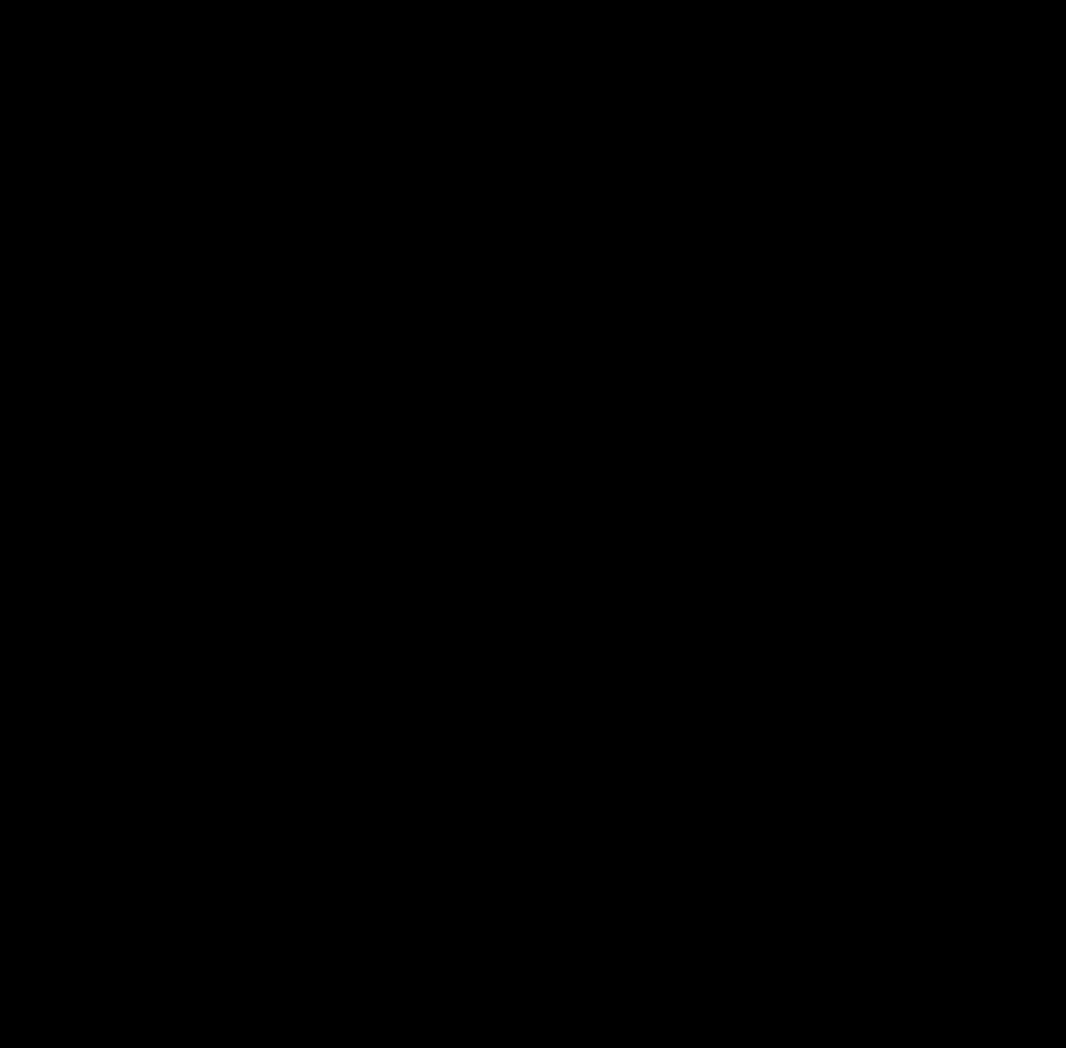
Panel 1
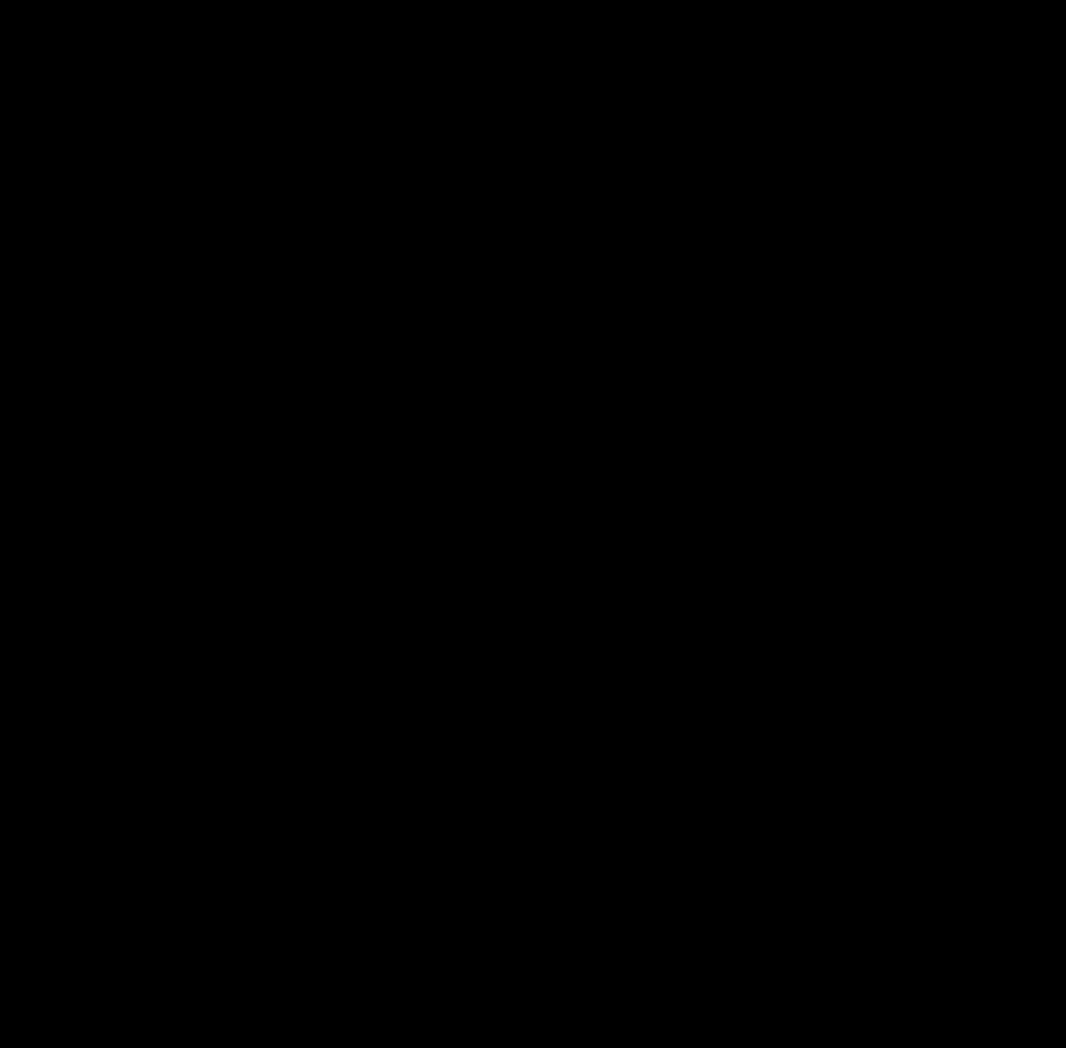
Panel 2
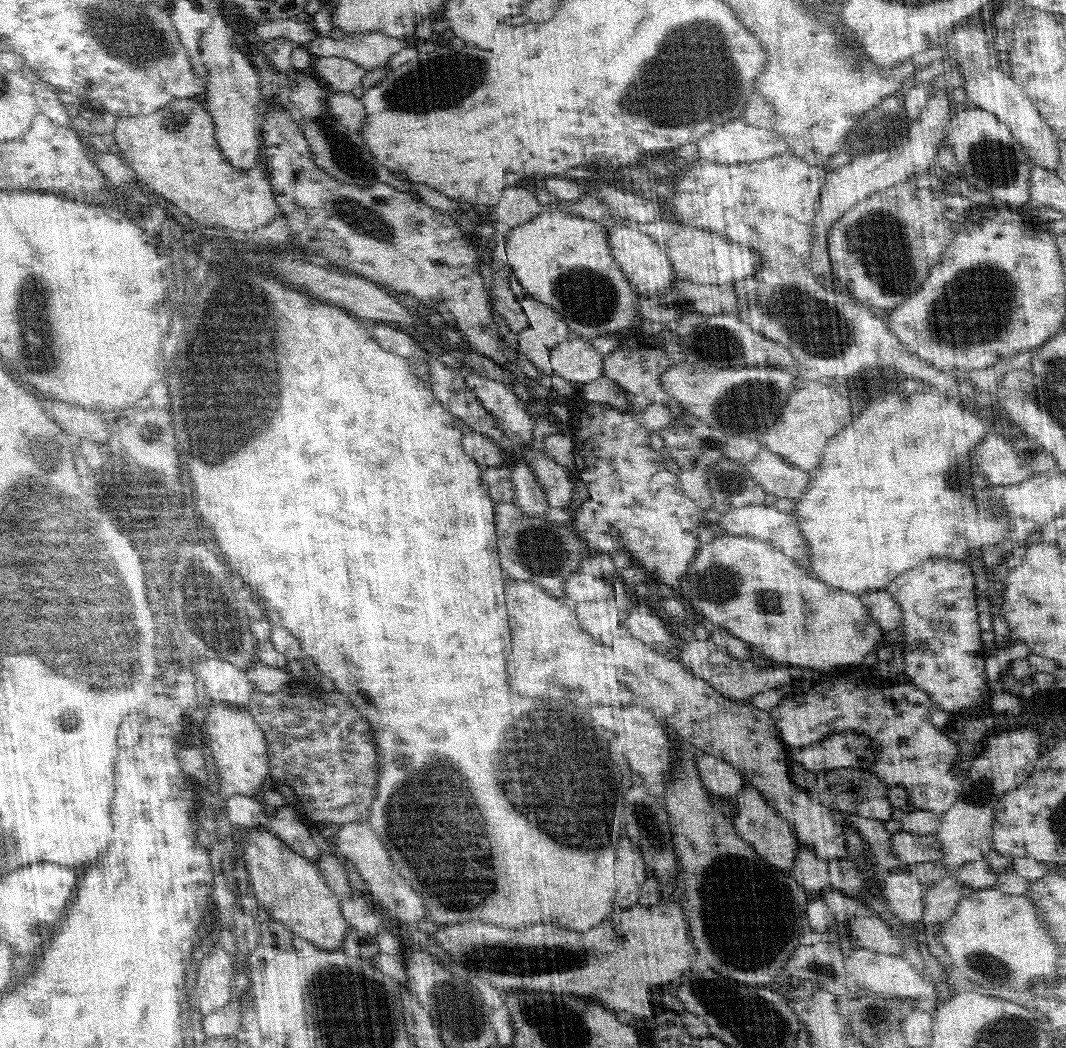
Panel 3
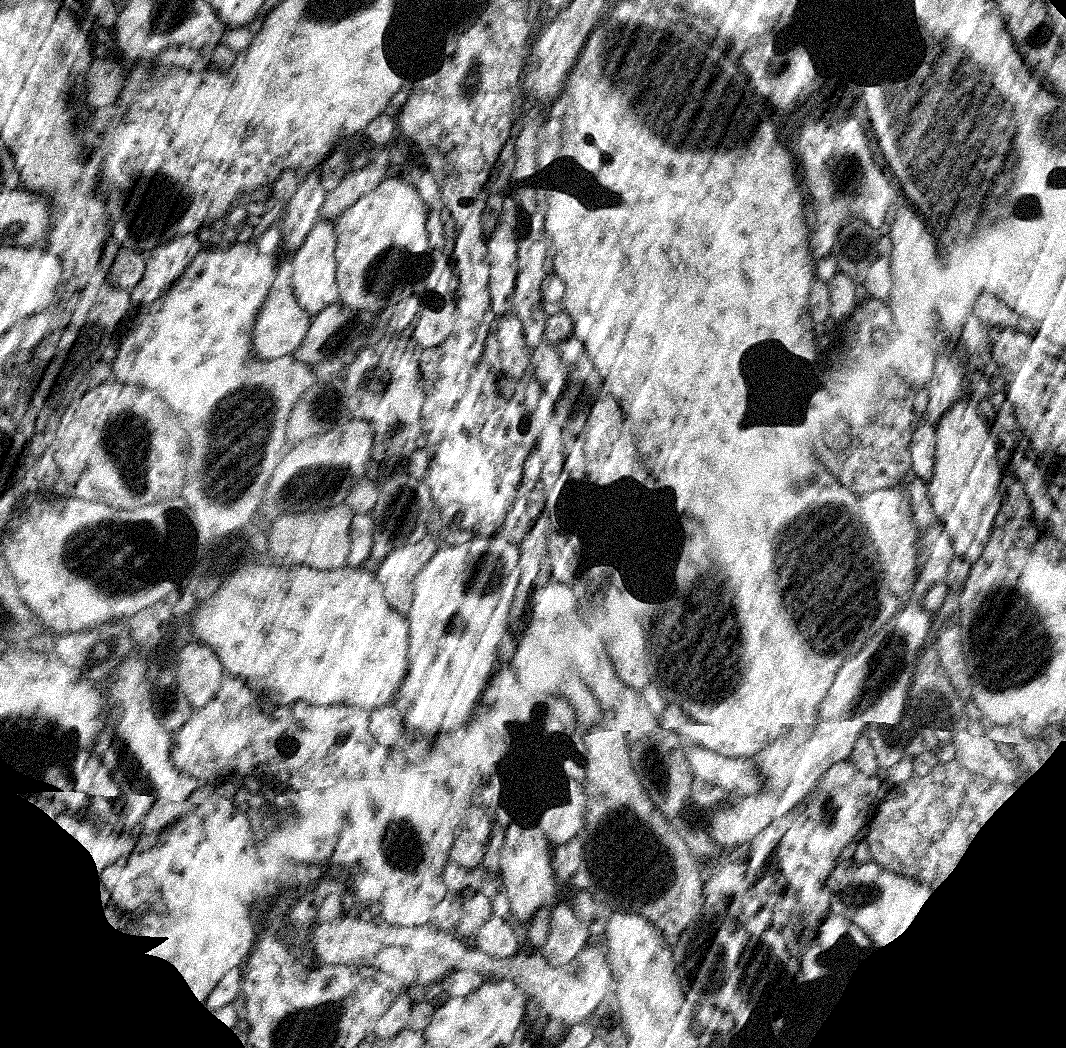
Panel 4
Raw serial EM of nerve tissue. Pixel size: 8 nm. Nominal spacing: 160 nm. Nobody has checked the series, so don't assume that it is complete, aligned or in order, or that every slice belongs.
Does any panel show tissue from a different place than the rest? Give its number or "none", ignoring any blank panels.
none

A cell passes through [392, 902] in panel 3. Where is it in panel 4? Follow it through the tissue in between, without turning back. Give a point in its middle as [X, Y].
[887, 517]

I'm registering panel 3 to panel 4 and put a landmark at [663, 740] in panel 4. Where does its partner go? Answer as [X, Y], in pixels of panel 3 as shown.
[642, 843]

